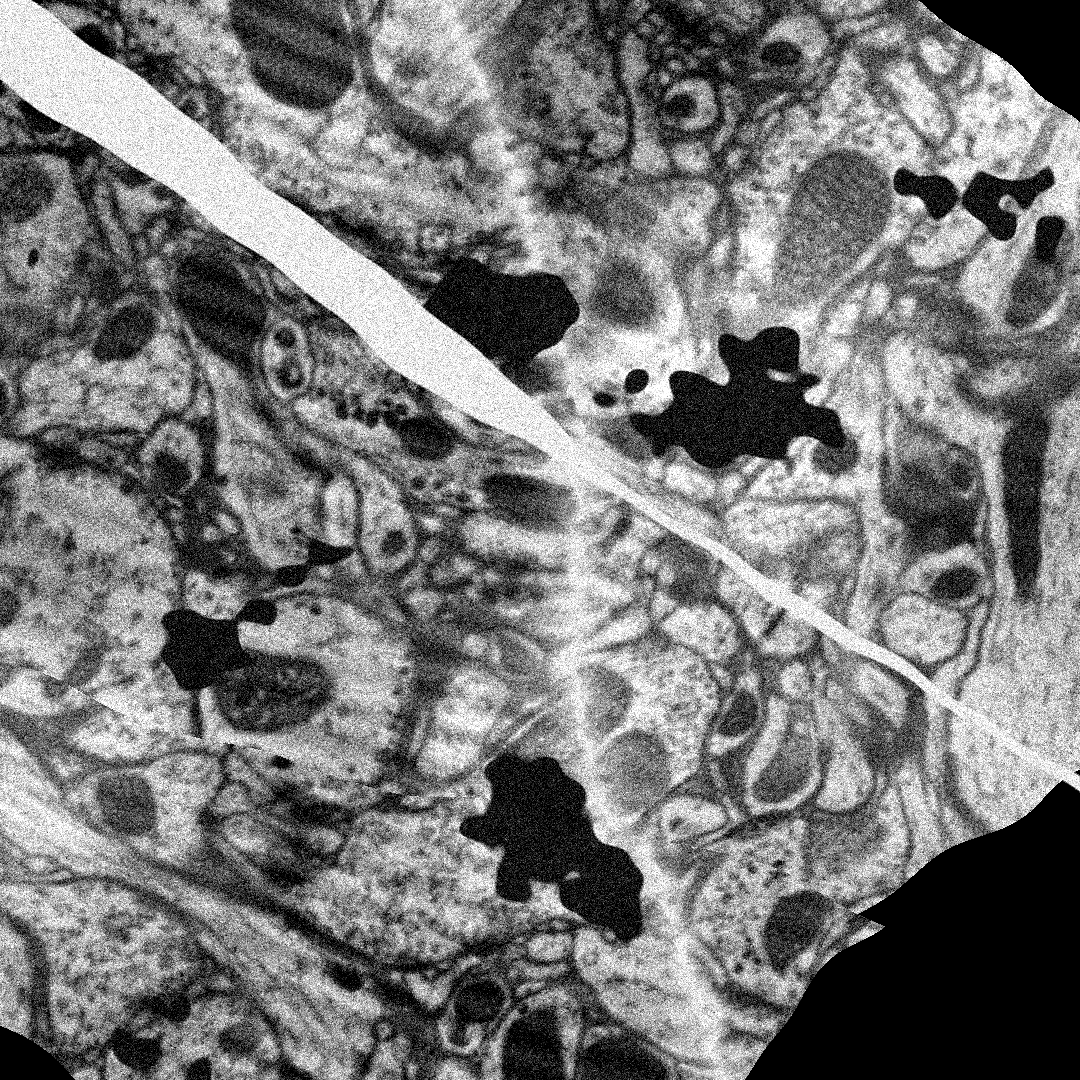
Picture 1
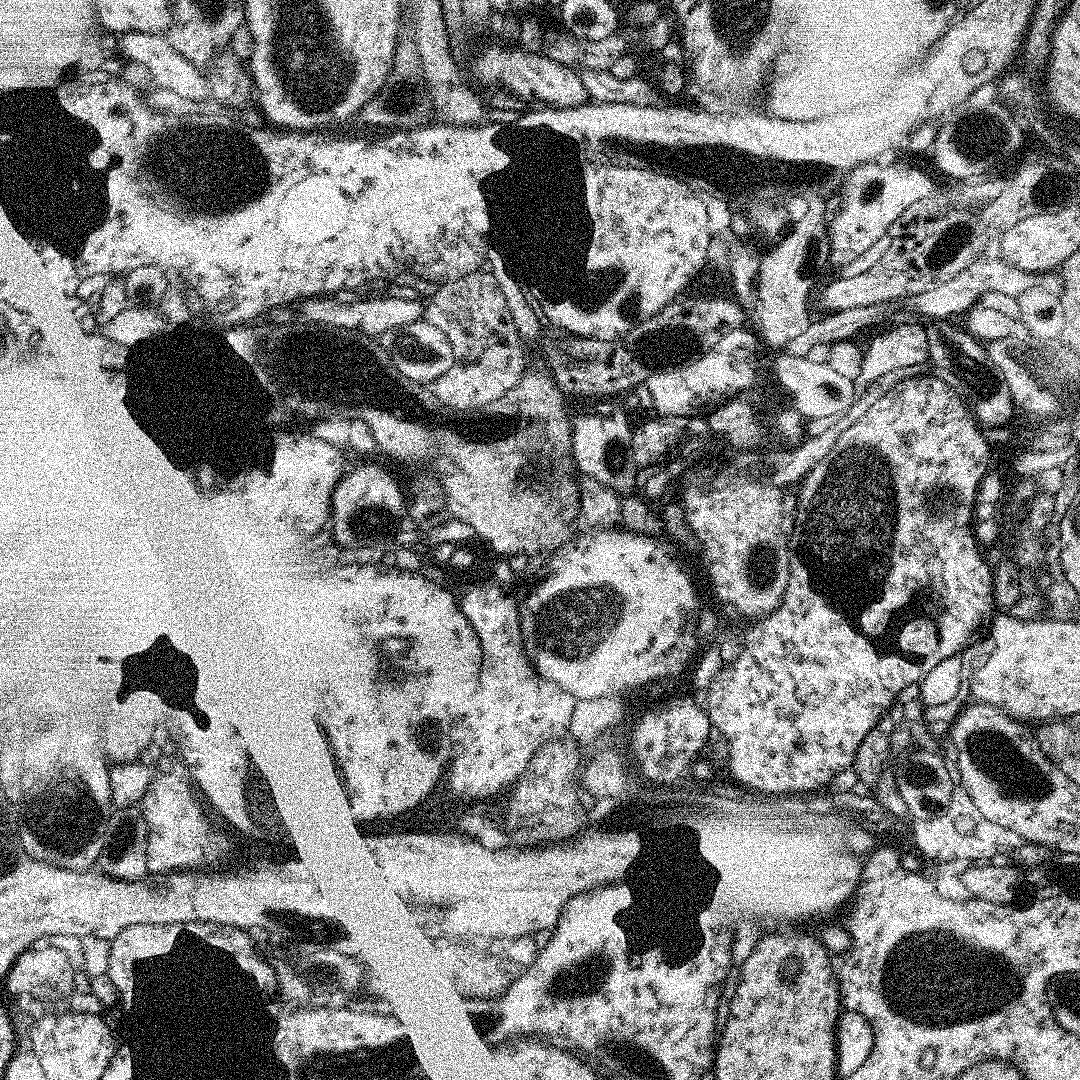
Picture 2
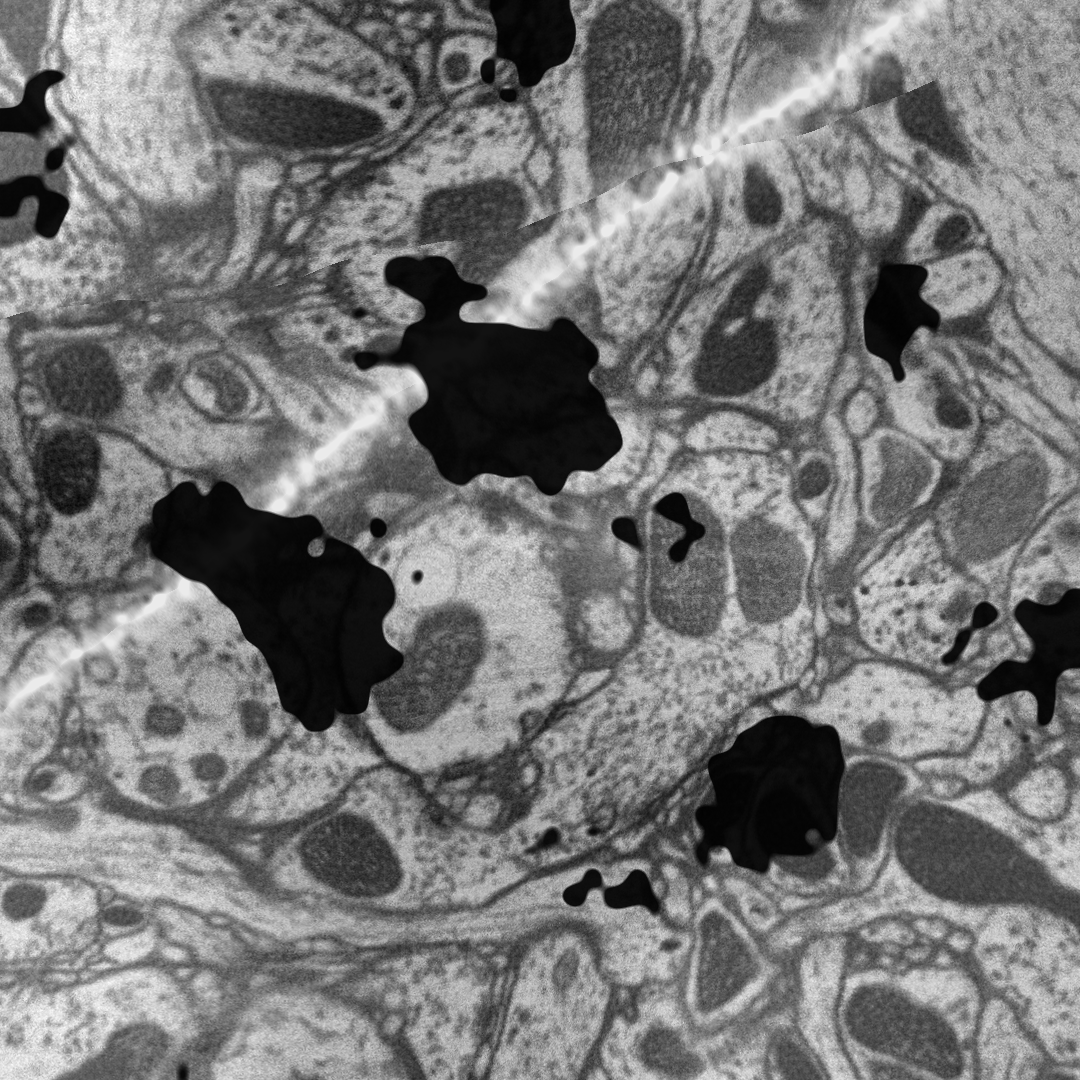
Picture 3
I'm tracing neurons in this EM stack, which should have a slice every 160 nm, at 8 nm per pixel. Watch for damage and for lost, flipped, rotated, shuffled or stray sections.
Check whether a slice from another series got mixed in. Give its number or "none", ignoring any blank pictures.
none

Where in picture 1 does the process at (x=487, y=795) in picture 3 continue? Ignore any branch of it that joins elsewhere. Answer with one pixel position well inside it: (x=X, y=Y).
(x=249, y=836)

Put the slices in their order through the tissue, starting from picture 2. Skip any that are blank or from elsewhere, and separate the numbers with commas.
2, 1, 3

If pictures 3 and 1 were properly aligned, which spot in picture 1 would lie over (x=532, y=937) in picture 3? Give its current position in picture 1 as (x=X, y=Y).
(x=240, y=972)

